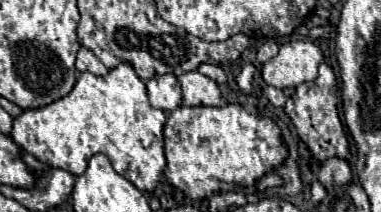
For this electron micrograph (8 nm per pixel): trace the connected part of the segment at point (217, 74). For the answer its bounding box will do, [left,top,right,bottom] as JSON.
[197,64,225,84]

